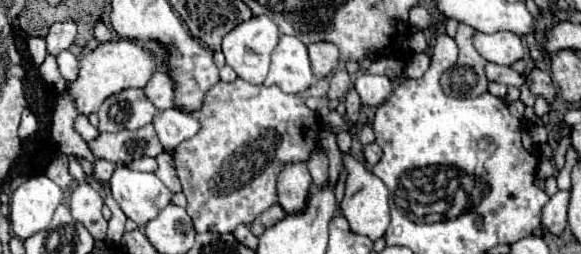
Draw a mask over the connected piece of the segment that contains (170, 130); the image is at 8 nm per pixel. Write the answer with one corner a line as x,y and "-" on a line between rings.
176,108
156,112
152,124
164,148
176,148
182,140
190,140
190,136
196,136
200,132
198,120

